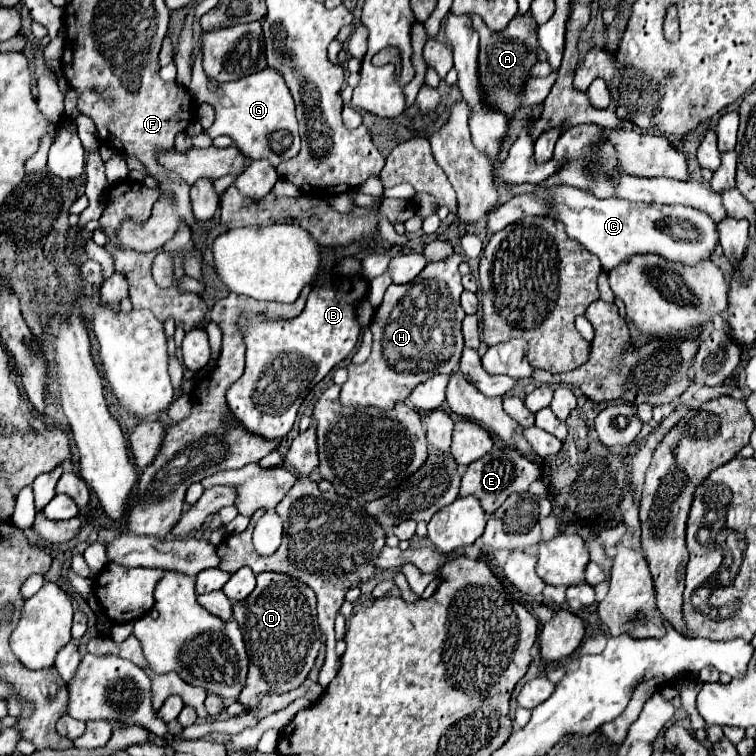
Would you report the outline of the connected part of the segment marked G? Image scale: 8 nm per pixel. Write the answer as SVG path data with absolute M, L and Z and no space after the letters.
M201 31L199 35L200 50L192 69L189 93L193 95L195 101L199 99L199 103L211 103L215 107L215 123L209 129L205 129L205 135L209 135L212 140L219 135L229 135L247 157L269 159L273 167L295 157L299 153L299 143L301 143L299 125L295 117L295 103L283 77L267 67L239 81L223 83L219 85L217 91L211 91L202 68L203 34L204 31Z

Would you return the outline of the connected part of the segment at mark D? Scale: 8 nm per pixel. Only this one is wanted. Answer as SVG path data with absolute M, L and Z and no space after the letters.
M259 573L253 593L233 605L233 617L243 631L249 655L249 675L239 703L253 709L263 695L287 693L305 681L321 647L315 601L315 593L305 583L283 573Z

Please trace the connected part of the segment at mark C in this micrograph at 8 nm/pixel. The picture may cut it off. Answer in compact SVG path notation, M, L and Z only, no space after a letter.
M567 185L539 191L539 197L543 197L543 199L551 205L551 211L557 215L557 221L561 221L561 223L565 225L567 235L569 235L569 237L575 237L581 245L585 245L585 249L589 249L591 253L595 253L595 255L599 257L599 261L601 261L601 265L603 265L603 271L615 269L615 265L621 265L623 261L629 261L633 255L659 255L659 257L663 257L665 261L679 261L679 263L683 263L683 265L697 265L697 263L703 261L703 259L711 259L711 255L713 255L713 251L715 251L715 247L717 247L719 235L717 235L717 225L715 225L715 221L713 221L707 213L703 213L703 211L699 211L699 209L693 209L693 207L683 207L683 205L657 205L657 203L635 203L635 201L623 201L623 199L617 199L617 197L611 197L611 199L597 199L597 197L593 197L593 193L589 193L589 191L581 191L581 189L567 187Z

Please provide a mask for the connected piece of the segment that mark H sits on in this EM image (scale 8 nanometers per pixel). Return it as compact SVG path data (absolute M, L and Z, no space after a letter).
M453 253L449 259L427 265L415 281L407 285L389 285L383 297L383 303L373 315L373 321L369 325L373 333L373 351L369 359L361 365L349 365L349 379L341 387L341 405L347 407L377 407L377 409L393 409L395 403L405 401L411 391L427 381L429 377L437 373L451 373L461 357L463 351L463 335L461 335L461 321L465 317L459 295L463 291L461 285L461 273L457 273L457 267L461 263L461 255Z

